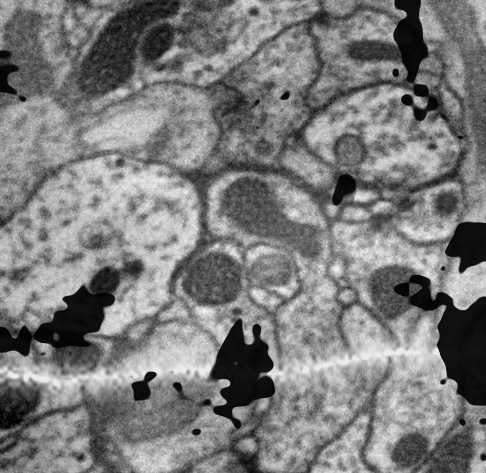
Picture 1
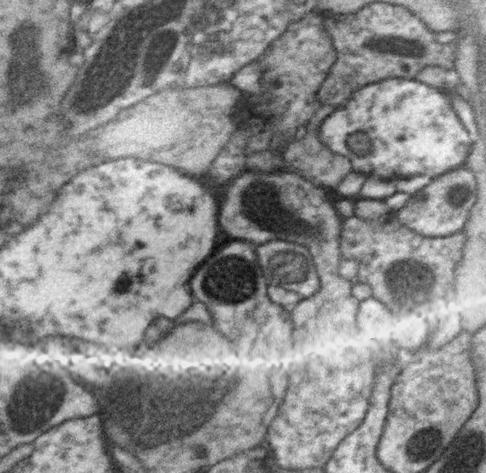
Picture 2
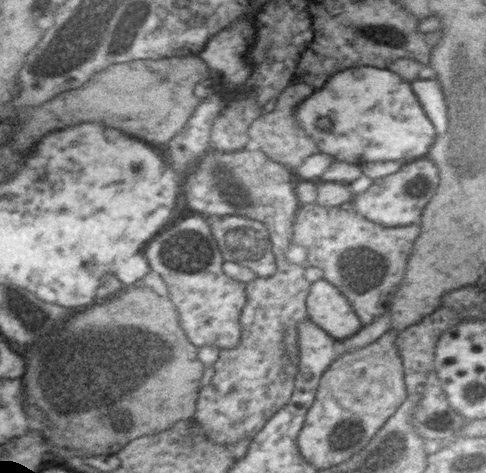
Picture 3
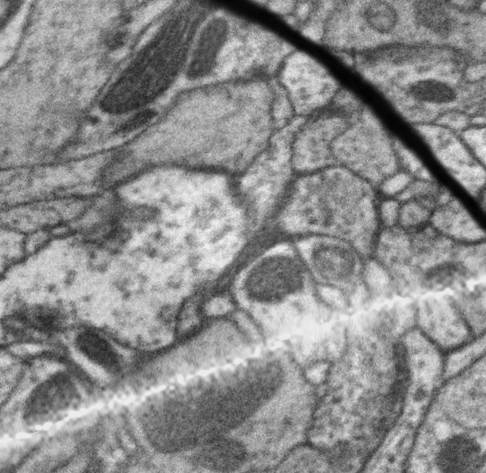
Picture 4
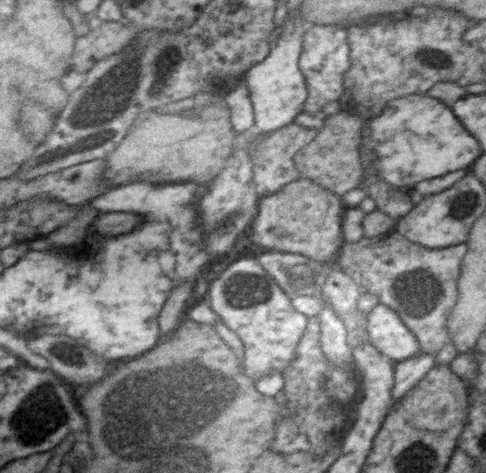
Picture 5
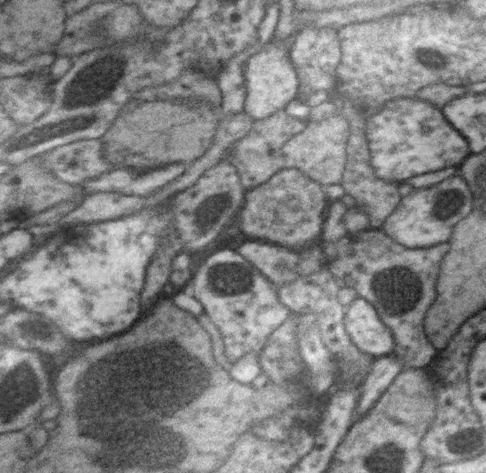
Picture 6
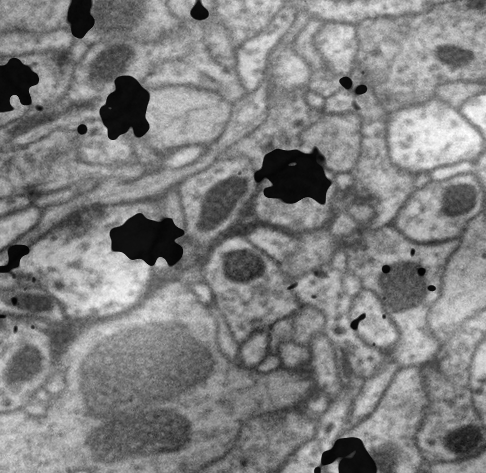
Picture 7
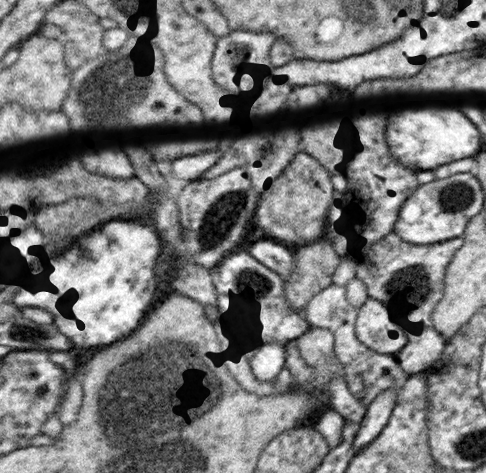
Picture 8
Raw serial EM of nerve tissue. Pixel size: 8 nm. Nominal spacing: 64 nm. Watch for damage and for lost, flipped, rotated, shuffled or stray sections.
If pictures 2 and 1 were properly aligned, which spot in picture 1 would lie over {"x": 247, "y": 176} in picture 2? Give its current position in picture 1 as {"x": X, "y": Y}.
{"x": 235, "y": 177}

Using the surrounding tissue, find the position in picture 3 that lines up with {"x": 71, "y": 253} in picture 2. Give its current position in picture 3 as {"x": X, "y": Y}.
{"x": 30, "y": 212}

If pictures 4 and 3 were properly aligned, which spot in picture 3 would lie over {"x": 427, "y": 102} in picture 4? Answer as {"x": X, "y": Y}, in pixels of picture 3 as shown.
{"x": 383, "y": 47}

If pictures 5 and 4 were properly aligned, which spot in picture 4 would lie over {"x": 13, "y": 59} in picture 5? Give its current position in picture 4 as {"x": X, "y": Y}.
{"x": 50, "y": 38}

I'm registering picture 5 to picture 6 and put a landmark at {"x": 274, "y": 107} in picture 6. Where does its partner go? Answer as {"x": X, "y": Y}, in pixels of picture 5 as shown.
{"x": 284, "y": 116}

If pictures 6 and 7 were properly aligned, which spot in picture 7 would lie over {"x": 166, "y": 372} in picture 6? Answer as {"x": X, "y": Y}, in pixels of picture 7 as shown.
{"x": 171, "y": 356}

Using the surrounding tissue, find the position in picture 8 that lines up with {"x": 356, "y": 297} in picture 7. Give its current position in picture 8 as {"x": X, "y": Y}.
{"x": 363, "y": 309}

